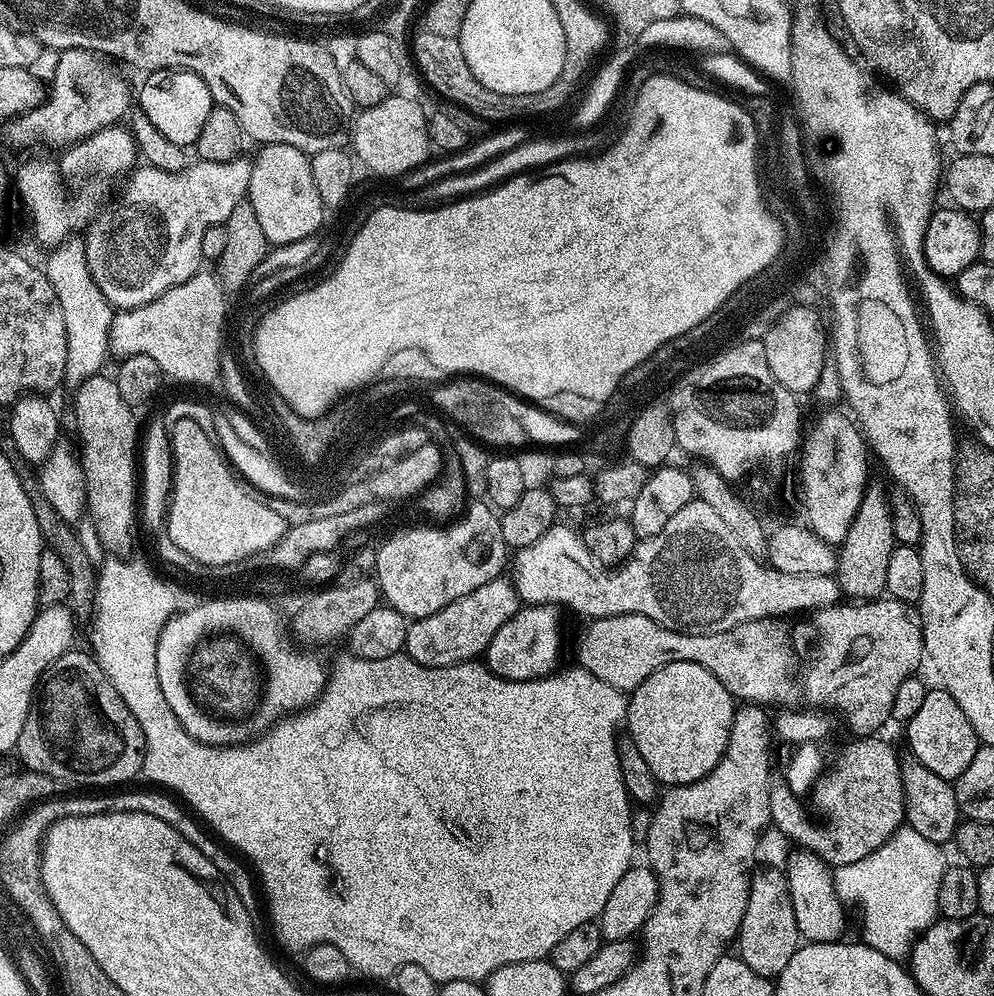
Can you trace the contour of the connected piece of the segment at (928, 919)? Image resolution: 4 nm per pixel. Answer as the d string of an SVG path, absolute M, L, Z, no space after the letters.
M901 826L882 846L878 846L878 850L866 854L866 858L839 865L832 872L832 882L838 898L843 900L845 905L852 907L853 904L854 907L860 908L863 943L886 954L891 960L903 961L909 955L910 942L915 941L919 933L926 931L938 919L938 882L942 882L946 867L944 851L941 845L930 842L930 838L922 838L918 830Z

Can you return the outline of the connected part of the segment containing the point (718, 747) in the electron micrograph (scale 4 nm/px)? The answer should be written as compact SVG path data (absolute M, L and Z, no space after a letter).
M670 662L656 668L654 674L632 689L628 696L626 732L632 737L634 746L638 746L638 754L642 754L646 766L650 766L650 774L654 774L661 785L689 784L708 776L710 770L718 766L728 745L730 726L736 710L734 697L728 693L726 686L722 686L722 682L718 682L718 678L714 678L714 674L710 674L710 670L694 662Z

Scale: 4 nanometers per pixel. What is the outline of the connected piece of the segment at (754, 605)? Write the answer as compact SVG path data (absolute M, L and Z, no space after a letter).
M693 498L682 506L660 534L639 541L633 548L632 555L615 570L609 571L601 564L592 549L584 543L583 535L567 528L563 522L553 524L542 538L538 538L538 542L534 542L534 546L519 549L515 553L514 564L515 560L514 585L525 605L565 604L566 607L588 616L587 618L621 616L624 612L633 612L682 634L722 634L722 630L742 626L742 622L788 618L791 612L807 613L817 608L828 608L842 596L835 575L782 574L761 557L746 550L746 546L738 542L734 530L730 530L730 526L726 526L726 522L718 518L718 510L714 510L714 506L706 506L706 502L698 498Z

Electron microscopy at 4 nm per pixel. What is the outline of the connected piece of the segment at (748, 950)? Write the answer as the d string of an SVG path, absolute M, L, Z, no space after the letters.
M755 869L748 891L746 914L740 923L736 946L738 955L755 973L773 979L786 968L790 958L800 947L801 934L797 930L793 900L790 898L787 873L783 869Z

